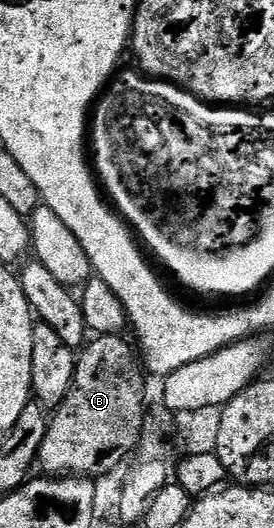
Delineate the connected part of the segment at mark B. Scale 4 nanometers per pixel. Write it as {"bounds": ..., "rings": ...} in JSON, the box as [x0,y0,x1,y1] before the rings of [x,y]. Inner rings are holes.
{"bounds":[38,335,144,479],"rings":[[[98,335],[93,338],[77,354],[76,364],[74,366],[74,382],[70,384],[70,390],[62,404],[57,406],[57,409],[50,417],[50,426],[44,435],[44,443],[38,452],[38,461],[43,465],[45,472],[50,475],[73,475],[75,477],[88,477],[91,479],[98,479],[101,473],[110,473],[130,452],[133,454],[139,448],[140,438],[144,432],[144,421],[140,418],[134,417],[134,353],[130,350],[130,345],[125,341],[125,336],[122,335]]]}

